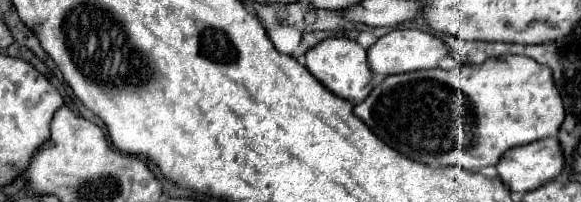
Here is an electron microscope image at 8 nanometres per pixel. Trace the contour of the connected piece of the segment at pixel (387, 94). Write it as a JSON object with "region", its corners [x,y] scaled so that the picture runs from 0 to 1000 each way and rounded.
{"region":[[[904,272],[842,282],[831,322],[814,332],[793,312],[780,351],[735,342],[670,371],[659,391],[659,411],[645,421],[642,460],[635,460],[635,480],[618,510],[608,559],[656,698],[663,698],[690,767],[731,817],[787,817],[800,847],[855,817],[873,738],[907,718],[938,678],[955,678],[972,599],[969,490],[962,441],[955,431],[952,351],[945,332],[931,332],[921,292],[910,292]]]}

